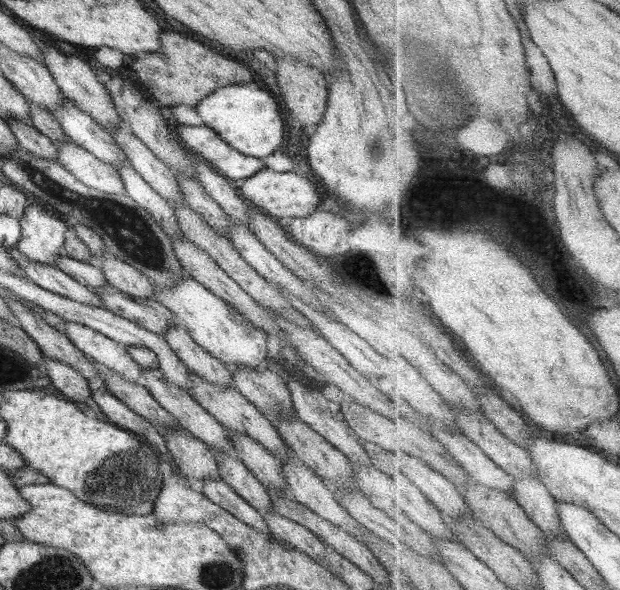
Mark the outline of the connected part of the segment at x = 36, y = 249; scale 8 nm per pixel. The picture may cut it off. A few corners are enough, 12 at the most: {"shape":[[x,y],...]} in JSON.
{"shape":[[30,199],[17,249],[31,261],[55,265],[68,222]]}

